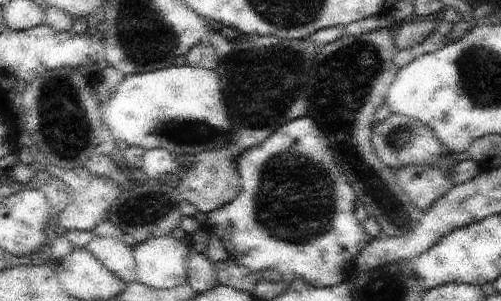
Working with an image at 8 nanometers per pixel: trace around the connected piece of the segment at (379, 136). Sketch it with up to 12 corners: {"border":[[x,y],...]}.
{"border":[[396,113],[372,145],[391,169],[436,165],[448,152],[428,125]]}

